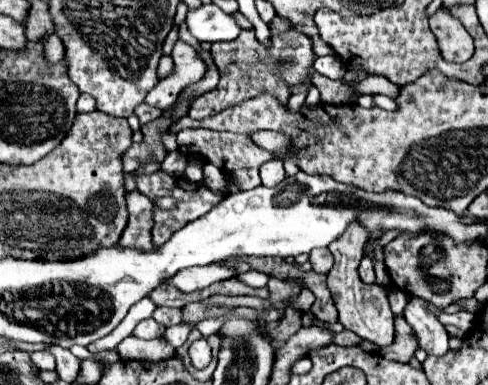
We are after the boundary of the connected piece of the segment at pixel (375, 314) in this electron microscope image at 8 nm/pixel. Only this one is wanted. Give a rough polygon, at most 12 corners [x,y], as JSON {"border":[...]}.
{"border":[[353,225],[329,251],[327,287],[339,323],[385,347],[393,311],[381,285],[357,267],[369,239]]}

